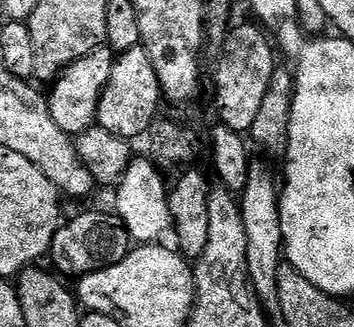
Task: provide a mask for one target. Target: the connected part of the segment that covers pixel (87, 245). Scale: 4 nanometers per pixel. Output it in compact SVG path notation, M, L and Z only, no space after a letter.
M88 210L85 214L76 214L70 220L68 218L57 228L50 251L51 265L57 275L79 280L85 274L118 264L118 260L125 258L133 246L132 238L119 216L112 212L103 214L100 210Z

